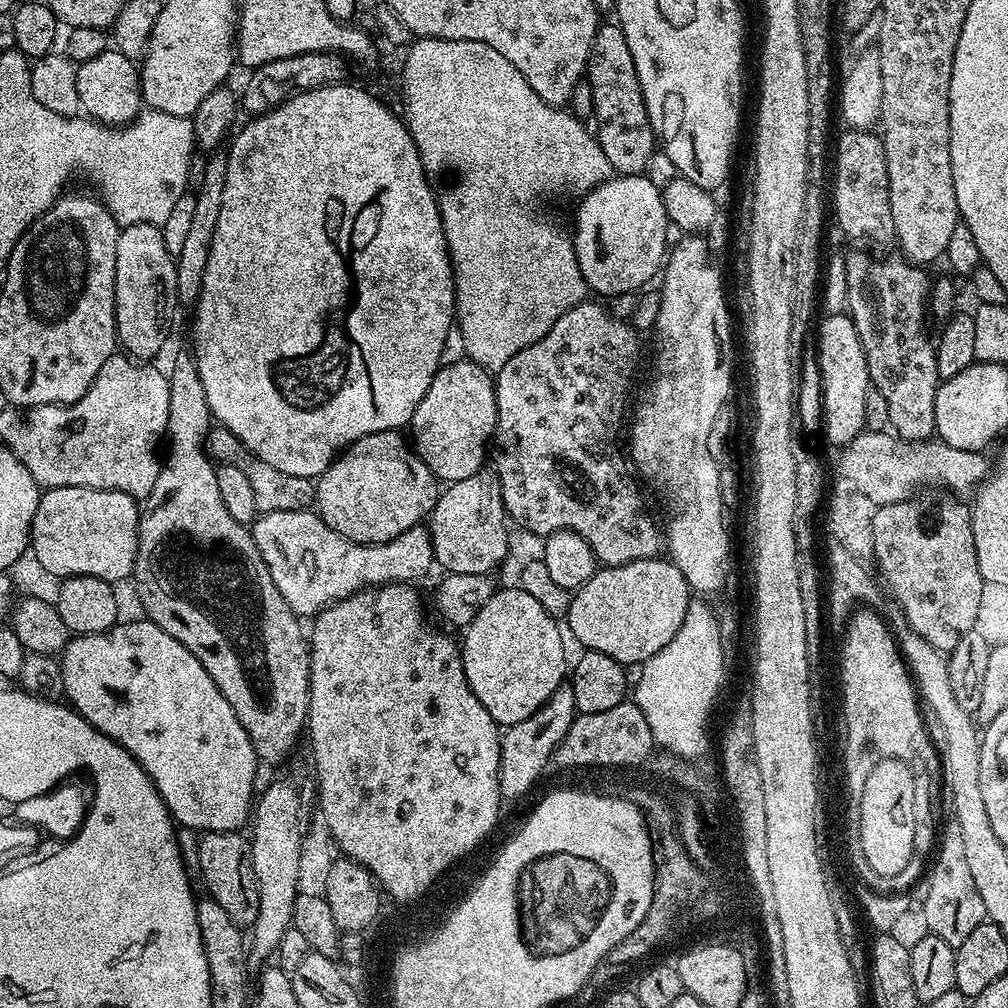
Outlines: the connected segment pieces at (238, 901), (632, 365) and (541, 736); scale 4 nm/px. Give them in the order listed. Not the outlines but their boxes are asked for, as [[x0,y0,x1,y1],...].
[[196,831,258,930],[490,302,666,566],[500,682,578,801]]

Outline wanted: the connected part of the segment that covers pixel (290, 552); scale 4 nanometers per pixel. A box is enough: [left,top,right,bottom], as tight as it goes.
[250,508,436,618]

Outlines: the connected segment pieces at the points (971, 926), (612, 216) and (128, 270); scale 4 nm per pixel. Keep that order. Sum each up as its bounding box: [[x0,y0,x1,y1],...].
[[923,826,986,949],[571,174,670,298],[116,224,176,362]]

